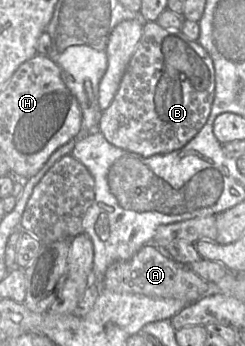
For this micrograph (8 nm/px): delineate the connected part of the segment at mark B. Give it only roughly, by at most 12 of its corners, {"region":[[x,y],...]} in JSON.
{"region":[[143,24],[98,124],[143,157],[203,128],[215,69],[199,24]]}

